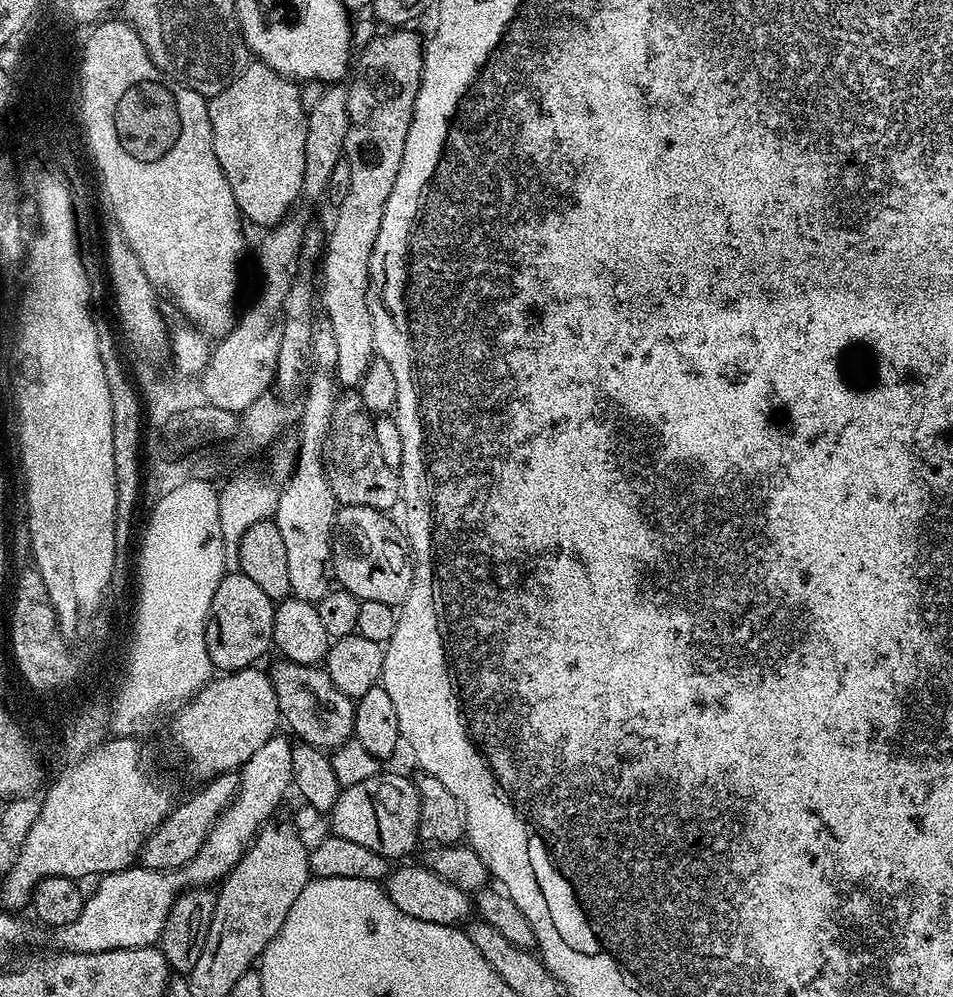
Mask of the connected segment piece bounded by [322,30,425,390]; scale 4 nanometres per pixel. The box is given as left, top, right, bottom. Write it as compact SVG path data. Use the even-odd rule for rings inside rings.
M392 30L389 36L376 36L360 52L360 57L355 57L354 71L351 73L350 81L352 84L348 89L348 129L346 130L346 142L344 143L343 159L350 162L350 194L342 198L342 202L335 209L336 221L332 224L332 229L326 232L326 251L323 253L324 260L324 310L328 314L326 322L334 330L334 343L338 346L338 362L336 363L336 383L341 389L355 389L362 382L362 374L366 374L366 366L370 366L372 357L376 352L376 343L374 342L374 322L370 318L370 306L368 305L368 271L370 270L370 258L374 250L374 242L378 238L378 230L382 226L382 214L386 202L390 198L390 190L394 190L394 182L398 178L398 170L402 166L402 154L406 146L406 134L410 130L412 121L412 107L416 101L416 95L422 82L422 70L424 69L424 50L425 45L419 40L412 30Z

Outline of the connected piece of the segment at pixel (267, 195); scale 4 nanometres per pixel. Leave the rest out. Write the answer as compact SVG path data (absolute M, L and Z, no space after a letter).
M250 62L221 90L221 92L208 100L208 117L210 118L210 126L212 127L214 158L218 158L218 166L222 166L222 174L226 174L226 182L230 182L230 190L234 190L234 202L240 208L241 217L243 217L249 225L257 224L260 230L273 228L275 224L285 219L285 217L293 211L292 203L294 203L296 199L299 201L304 191L302 174L306 170L306 154L304 153L304 147L306 146L306 126L308 125L308 118L306 115L306 103L304 104L303 98L300 97L300 88L301 85L297 83L297 81L288 80L285 76L280 76L270 66L259 62Z

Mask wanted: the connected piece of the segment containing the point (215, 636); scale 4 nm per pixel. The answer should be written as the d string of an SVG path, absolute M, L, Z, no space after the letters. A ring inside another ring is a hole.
M244 572L225 574L214 590L206 622L206 650L213 669L221 673L237 672L261 663L260 659L273 647L274 602Z

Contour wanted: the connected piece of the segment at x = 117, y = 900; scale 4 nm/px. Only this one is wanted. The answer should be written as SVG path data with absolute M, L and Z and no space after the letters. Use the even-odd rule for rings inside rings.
M287 735L271 736L266 746L254 750L250 758L238 769L240 785L232 803L208 831L202 850L186 866L169 872L150 870L143 866L106 872L99 877L96 893L89 895L82 906L82 914L66 926L55 929L57 949L65 952L105 952L127 948L150 948L159 941L162 926L170 914L170 906L180 893L190 888L219 885L228 871L237 864L253 837L269 821L276 807L284 800L292 782L293 741Z

